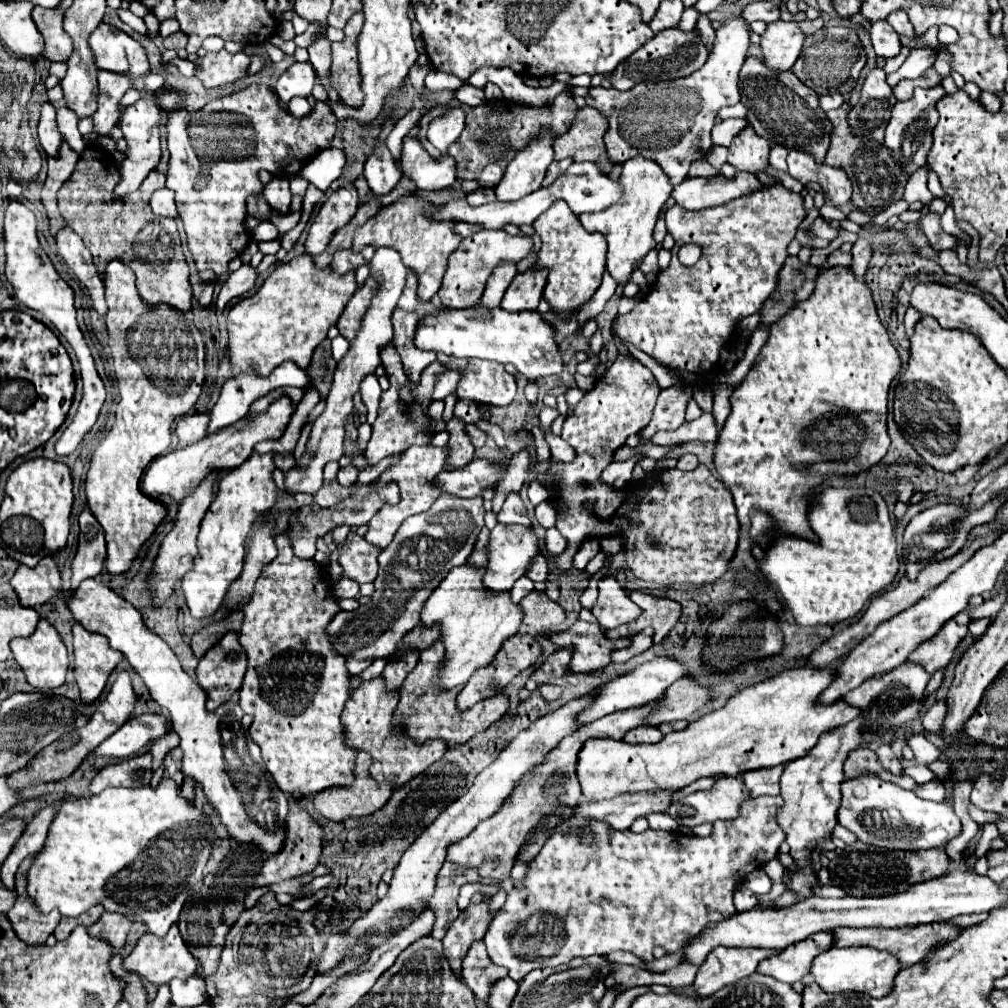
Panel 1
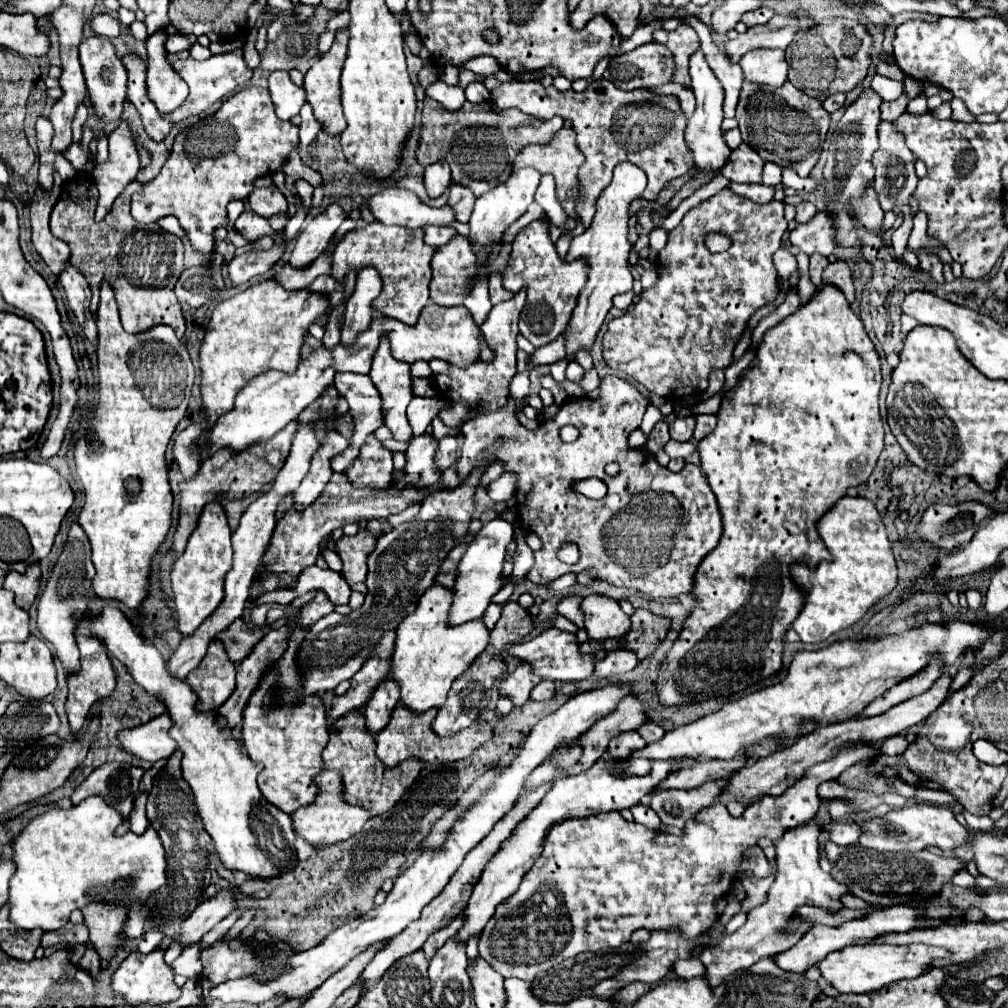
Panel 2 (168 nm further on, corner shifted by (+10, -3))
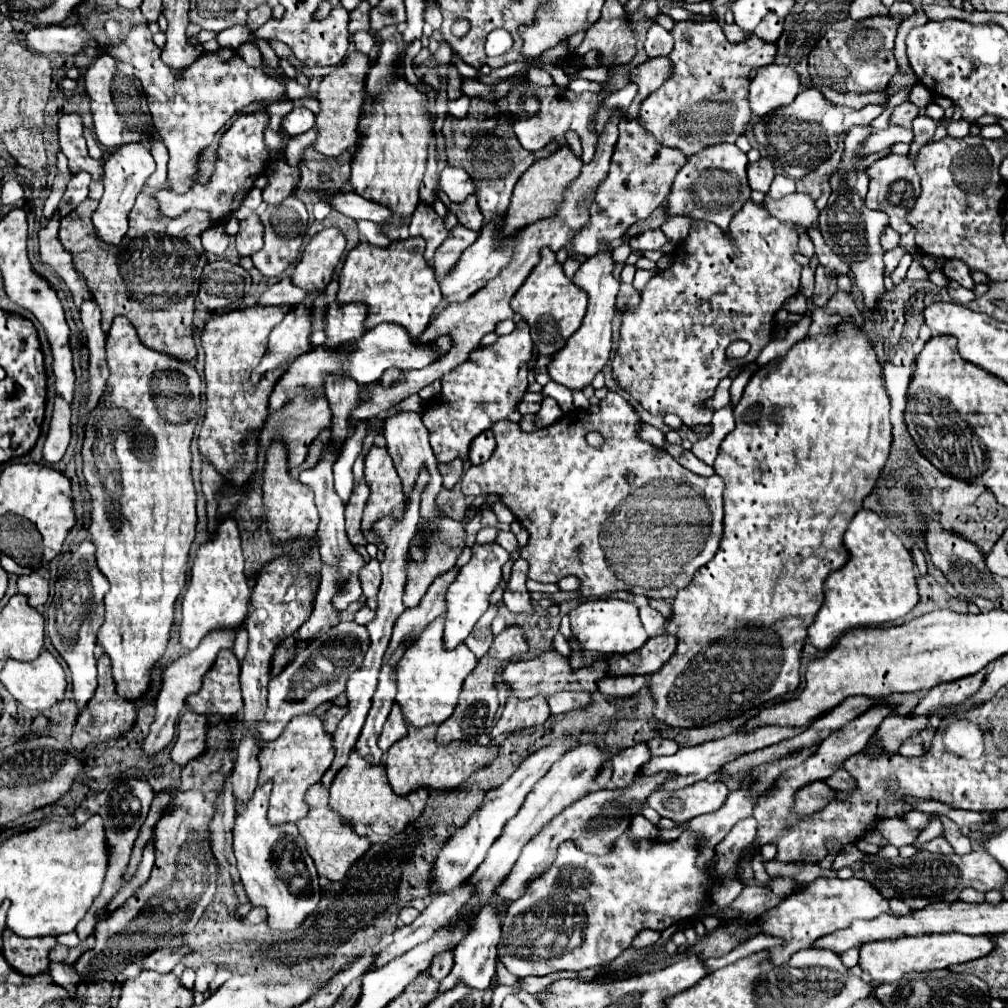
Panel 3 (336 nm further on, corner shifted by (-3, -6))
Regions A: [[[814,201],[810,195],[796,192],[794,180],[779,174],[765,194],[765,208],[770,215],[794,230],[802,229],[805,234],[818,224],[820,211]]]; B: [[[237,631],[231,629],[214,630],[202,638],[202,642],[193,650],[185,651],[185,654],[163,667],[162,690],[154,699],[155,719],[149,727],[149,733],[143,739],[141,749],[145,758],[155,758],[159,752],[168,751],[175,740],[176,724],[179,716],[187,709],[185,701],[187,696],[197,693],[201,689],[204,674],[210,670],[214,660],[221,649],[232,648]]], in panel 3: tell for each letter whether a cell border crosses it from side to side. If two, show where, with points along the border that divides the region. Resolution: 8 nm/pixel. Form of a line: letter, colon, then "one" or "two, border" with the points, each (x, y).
A: two, border (795, 192), (789, 192), (777, 199), (766, 194)
B: one

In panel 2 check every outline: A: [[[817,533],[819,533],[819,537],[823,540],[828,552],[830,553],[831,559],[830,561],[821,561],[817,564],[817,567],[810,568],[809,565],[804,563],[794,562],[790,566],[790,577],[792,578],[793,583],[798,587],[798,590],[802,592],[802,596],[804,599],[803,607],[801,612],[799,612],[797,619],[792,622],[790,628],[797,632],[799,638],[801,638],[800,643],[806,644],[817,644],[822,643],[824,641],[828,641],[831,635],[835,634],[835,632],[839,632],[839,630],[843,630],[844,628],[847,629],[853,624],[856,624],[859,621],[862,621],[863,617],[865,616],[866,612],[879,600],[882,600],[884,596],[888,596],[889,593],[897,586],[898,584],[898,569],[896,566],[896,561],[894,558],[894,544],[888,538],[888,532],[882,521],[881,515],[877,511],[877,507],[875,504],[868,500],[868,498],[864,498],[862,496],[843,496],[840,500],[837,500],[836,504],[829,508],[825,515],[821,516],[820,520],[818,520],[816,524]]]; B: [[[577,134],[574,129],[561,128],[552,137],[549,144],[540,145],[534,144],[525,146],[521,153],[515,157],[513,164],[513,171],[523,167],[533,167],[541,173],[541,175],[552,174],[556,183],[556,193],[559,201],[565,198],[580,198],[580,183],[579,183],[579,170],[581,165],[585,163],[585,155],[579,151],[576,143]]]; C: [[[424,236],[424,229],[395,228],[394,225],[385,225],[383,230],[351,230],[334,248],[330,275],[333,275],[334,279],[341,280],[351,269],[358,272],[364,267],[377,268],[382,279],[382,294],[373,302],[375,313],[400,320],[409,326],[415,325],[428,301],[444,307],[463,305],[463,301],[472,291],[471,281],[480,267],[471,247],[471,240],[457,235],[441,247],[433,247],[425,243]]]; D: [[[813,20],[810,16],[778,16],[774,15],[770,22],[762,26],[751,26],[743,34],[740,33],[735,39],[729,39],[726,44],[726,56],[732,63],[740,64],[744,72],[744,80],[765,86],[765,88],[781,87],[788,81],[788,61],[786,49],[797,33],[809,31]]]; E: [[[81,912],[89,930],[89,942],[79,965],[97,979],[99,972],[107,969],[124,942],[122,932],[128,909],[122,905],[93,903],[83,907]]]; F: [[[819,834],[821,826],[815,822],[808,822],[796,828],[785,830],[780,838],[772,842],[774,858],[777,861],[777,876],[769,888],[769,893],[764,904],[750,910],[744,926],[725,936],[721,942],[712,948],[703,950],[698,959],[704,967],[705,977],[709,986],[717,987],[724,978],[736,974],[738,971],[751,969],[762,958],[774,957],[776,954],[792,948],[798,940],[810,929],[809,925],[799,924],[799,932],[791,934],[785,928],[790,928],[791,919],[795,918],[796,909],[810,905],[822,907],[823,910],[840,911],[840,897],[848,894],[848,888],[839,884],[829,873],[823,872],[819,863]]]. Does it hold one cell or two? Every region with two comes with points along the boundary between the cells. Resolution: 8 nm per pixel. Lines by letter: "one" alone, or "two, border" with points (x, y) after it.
A: one
B: one
C: two, border (437, 247), (430, 259), (432, 271), (429, 281), (430, 300)
D: two, border (785, 50), (781, 48), (757, 47), (747, 51), (738, 62)
E: two, border (89, 942), (101, 956), (99, 964), (102, 968)
F: one

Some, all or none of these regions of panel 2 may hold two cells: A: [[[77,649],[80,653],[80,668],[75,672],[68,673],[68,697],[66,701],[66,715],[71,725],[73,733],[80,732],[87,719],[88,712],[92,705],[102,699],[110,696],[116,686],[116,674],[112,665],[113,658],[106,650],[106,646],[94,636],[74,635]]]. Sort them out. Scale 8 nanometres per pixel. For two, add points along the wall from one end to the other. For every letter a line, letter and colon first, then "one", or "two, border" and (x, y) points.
A: one

